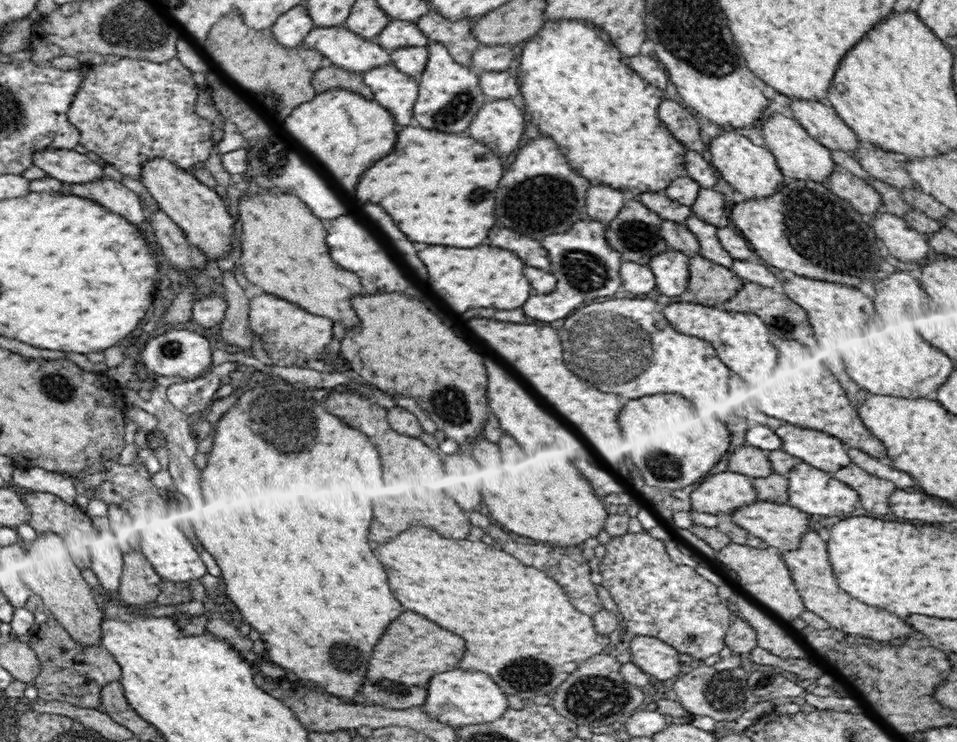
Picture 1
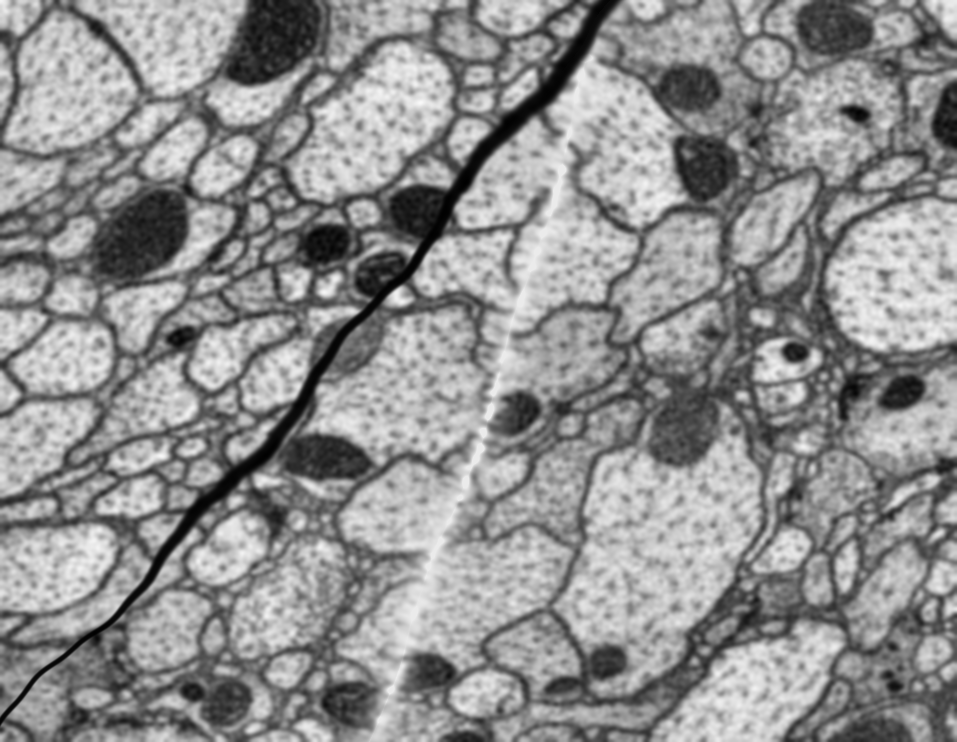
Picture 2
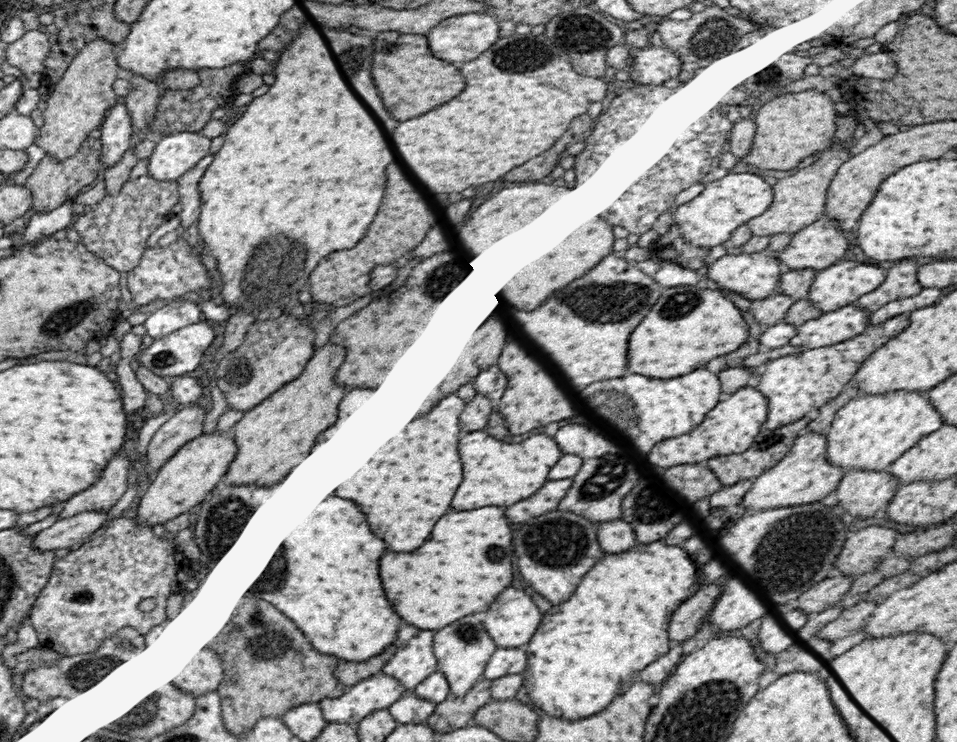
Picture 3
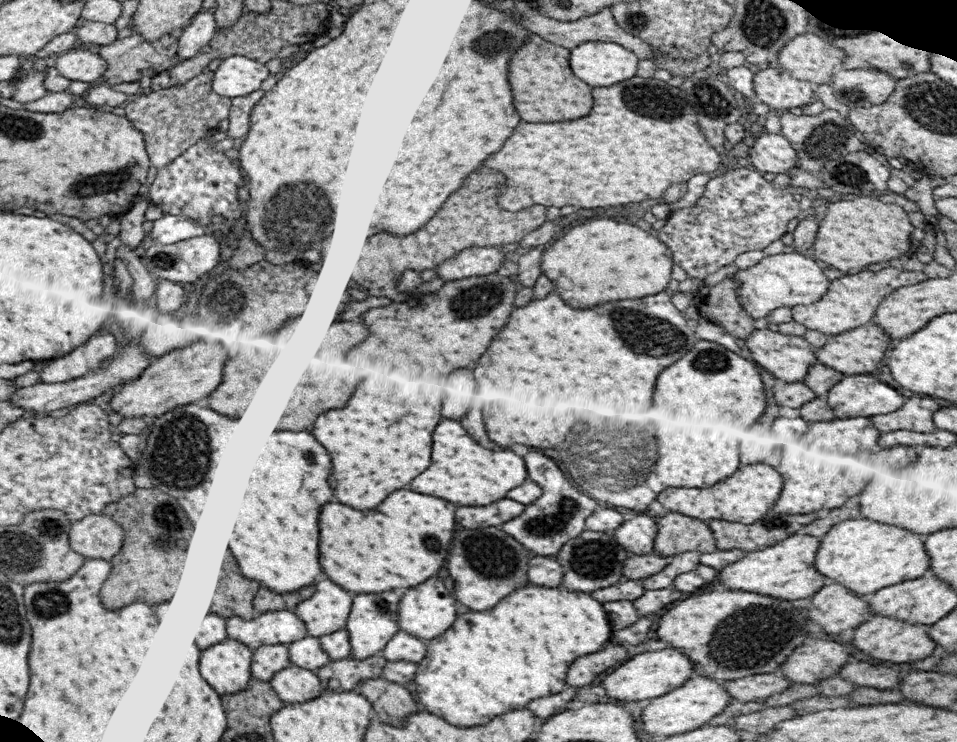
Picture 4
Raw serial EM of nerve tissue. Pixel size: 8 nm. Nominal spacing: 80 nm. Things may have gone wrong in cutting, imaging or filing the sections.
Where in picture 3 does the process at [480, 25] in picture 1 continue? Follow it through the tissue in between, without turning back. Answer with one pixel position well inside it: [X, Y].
[512, 721]

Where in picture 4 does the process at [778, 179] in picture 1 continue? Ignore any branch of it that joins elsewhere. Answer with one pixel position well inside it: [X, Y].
[650, 675]

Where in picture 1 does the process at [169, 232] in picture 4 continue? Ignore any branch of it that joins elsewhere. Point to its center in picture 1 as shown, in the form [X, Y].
[193, 396]

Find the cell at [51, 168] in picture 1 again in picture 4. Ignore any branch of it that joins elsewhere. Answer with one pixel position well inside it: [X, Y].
[46, 397]

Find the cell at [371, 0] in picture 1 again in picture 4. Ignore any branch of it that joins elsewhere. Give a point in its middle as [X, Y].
[268, 661]

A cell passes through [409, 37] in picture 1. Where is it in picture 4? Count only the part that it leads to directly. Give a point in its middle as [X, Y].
[307, 653]

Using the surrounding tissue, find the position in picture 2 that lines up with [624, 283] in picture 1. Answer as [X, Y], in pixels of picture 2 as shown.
[336, 289]

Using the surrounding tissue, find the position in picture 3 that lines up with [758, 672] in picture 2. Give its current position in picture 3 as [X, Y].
[207, 38]

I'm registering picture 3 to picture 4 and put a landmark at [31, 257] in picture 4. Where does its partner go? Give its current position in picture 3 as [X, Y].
[37, 400]

